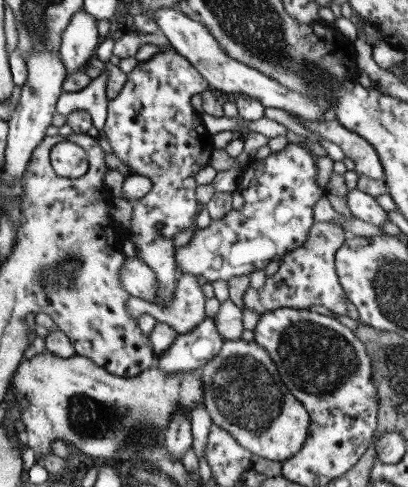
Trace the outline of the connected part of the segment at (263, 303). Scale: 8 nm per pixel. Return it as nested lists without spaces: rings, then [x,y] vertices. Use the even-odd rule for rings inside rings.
[[[334,220],[314,221],[308,229],[304,243],[278,260],[277,271],[265,278],[263,286],[257,291],[247,288],[243,294],[243,310],[252,309],[261,315],[279,308],[305,310],[311,309],[313,305],[321,305],[336,315],[357,320],[356,307],[345,297],[334,270],[335,252],[347,236]]]

